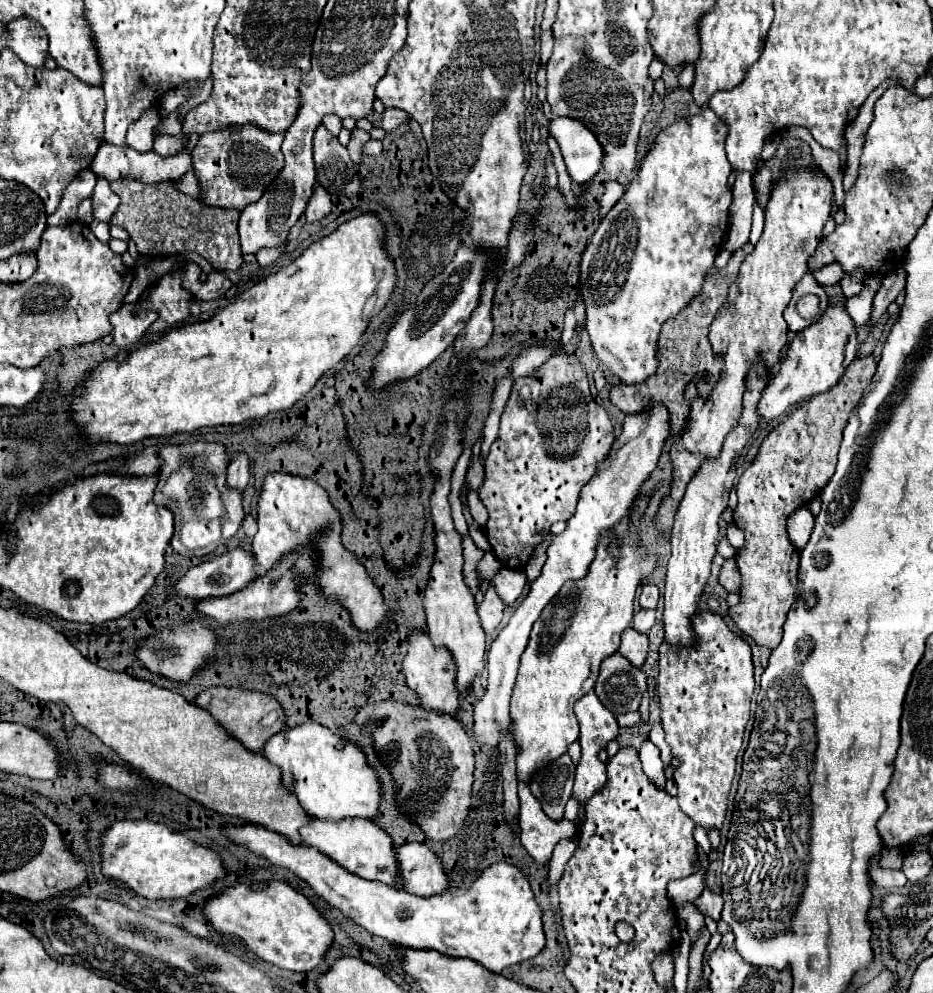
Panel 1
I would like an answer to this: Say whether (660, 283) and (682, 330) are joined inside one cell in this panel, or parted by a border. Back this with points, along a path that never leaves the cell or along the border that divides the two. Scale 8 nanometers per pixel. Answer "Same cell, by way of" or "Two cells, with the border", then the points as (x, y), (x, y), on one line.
Two cells, with the border (652, 376), (656, 374), (658, 367), (657, 343), (665, 321), (684, 310), (700, 294), (701, 287), (704, 287), (705, 275), (713, 267)

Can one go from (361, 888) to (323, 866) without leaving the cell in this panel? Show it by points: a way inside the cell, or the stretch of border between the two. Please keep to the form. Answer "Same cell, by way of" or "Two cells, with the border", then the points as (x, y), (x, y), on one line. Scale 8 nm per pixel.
Same cell, by way of (343, 875)

